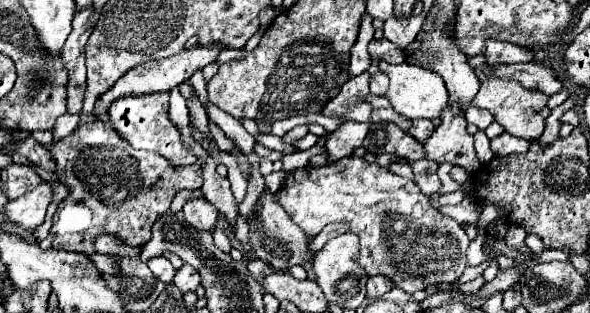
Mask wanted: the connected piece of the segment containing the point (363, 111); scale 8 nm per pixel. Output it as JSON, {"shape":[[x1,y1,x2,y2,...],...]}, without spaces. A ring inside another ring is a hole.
{"shape":[[369,73,349,79,337,97,333,97,321,111,327,117,343,117,345,121,369,121,373,107,361,99,369,93]]}

